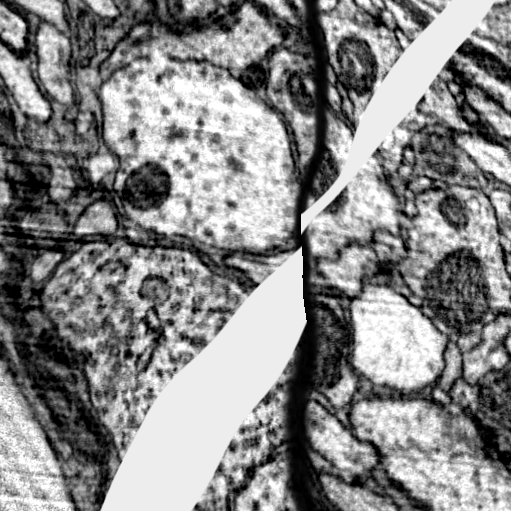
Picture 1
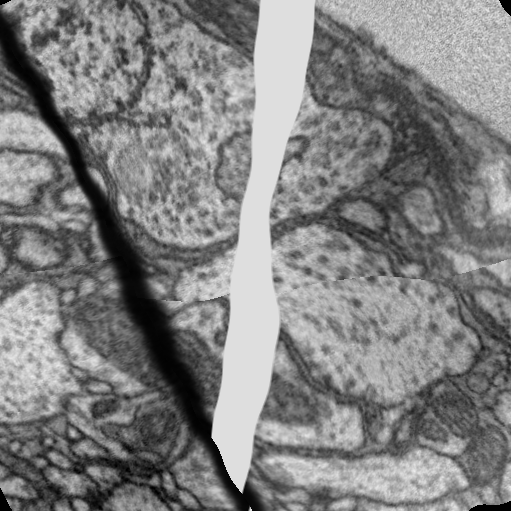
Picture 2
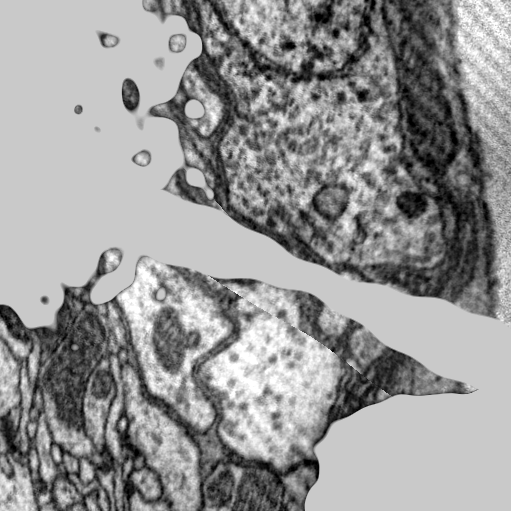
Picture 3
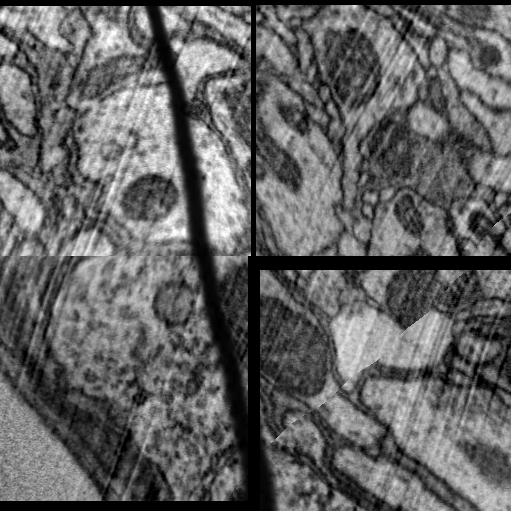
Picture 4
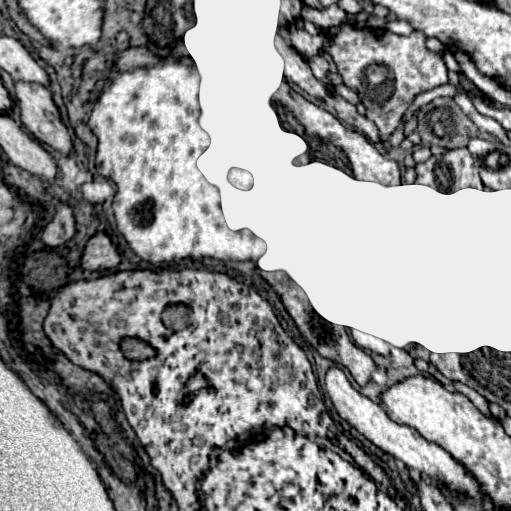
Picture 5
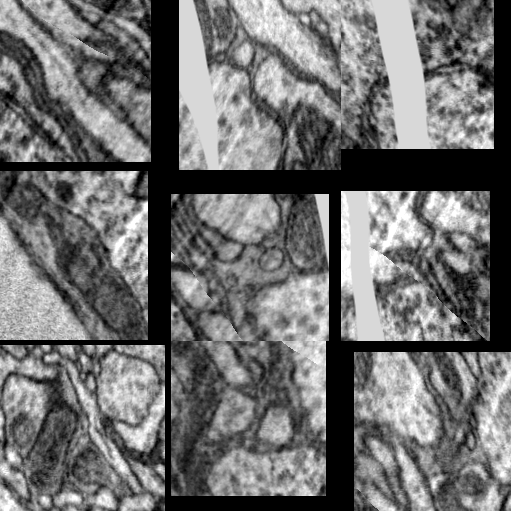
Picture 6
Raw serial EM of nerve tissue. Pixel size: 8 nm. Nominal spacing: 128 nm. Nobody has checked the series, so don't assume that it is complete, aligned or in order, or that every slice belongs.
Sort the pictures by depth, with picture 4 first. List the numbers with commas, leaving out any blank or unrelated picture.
4, 1, 5, 2, 6, 3

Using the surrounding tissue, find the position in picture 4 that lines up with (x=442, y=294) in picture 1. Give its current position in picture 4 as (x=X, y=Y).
(x=406, y=301)

